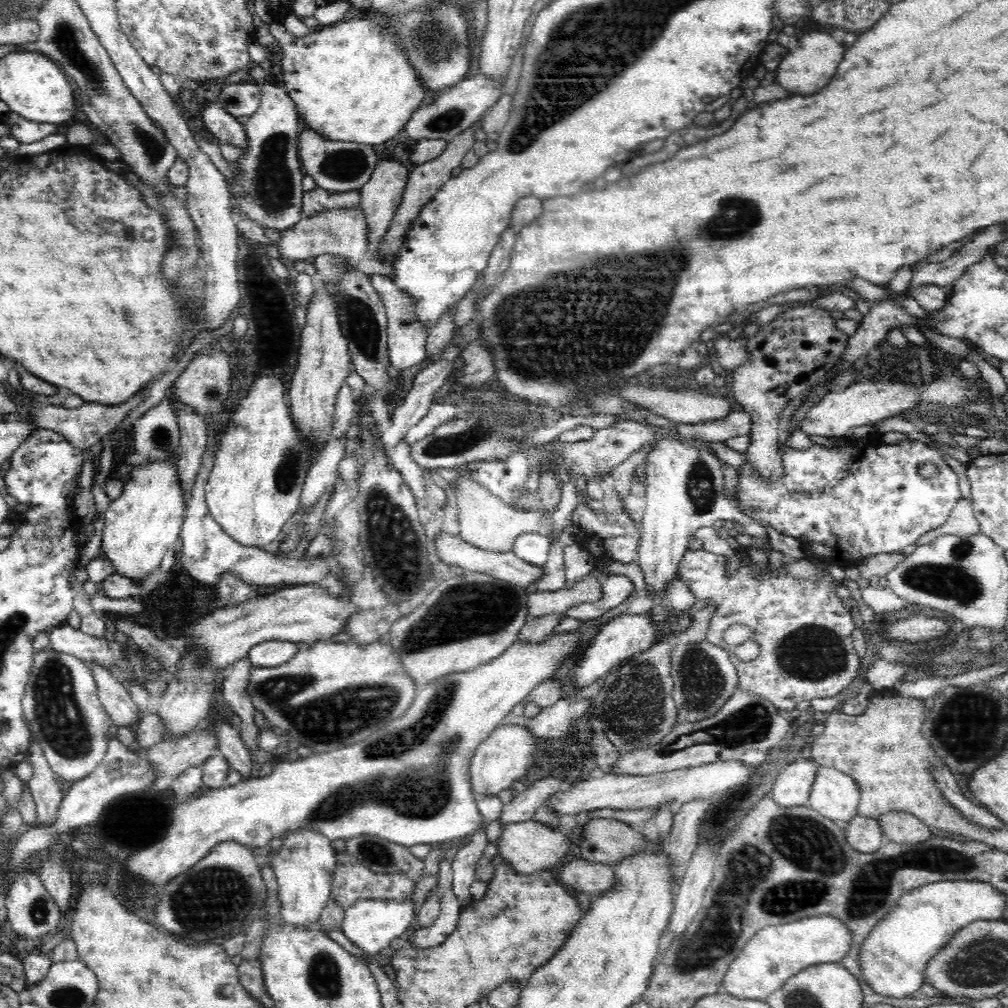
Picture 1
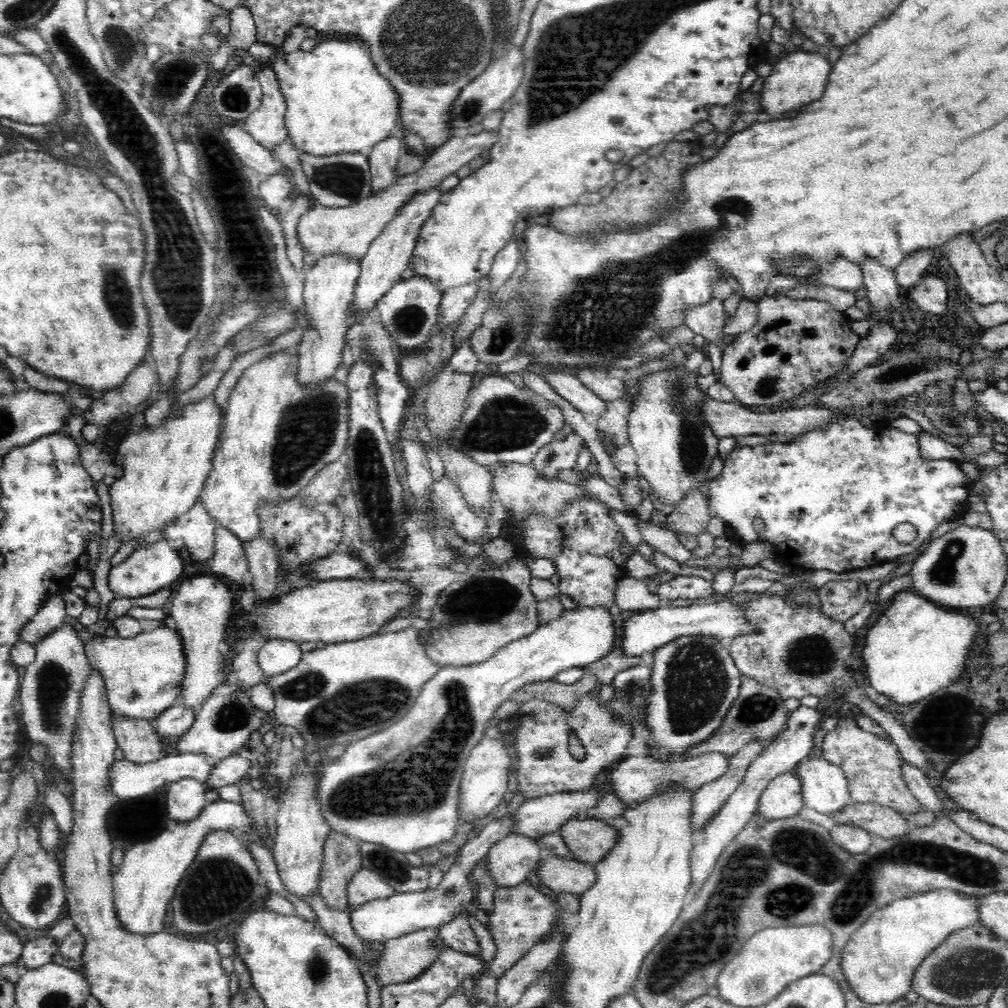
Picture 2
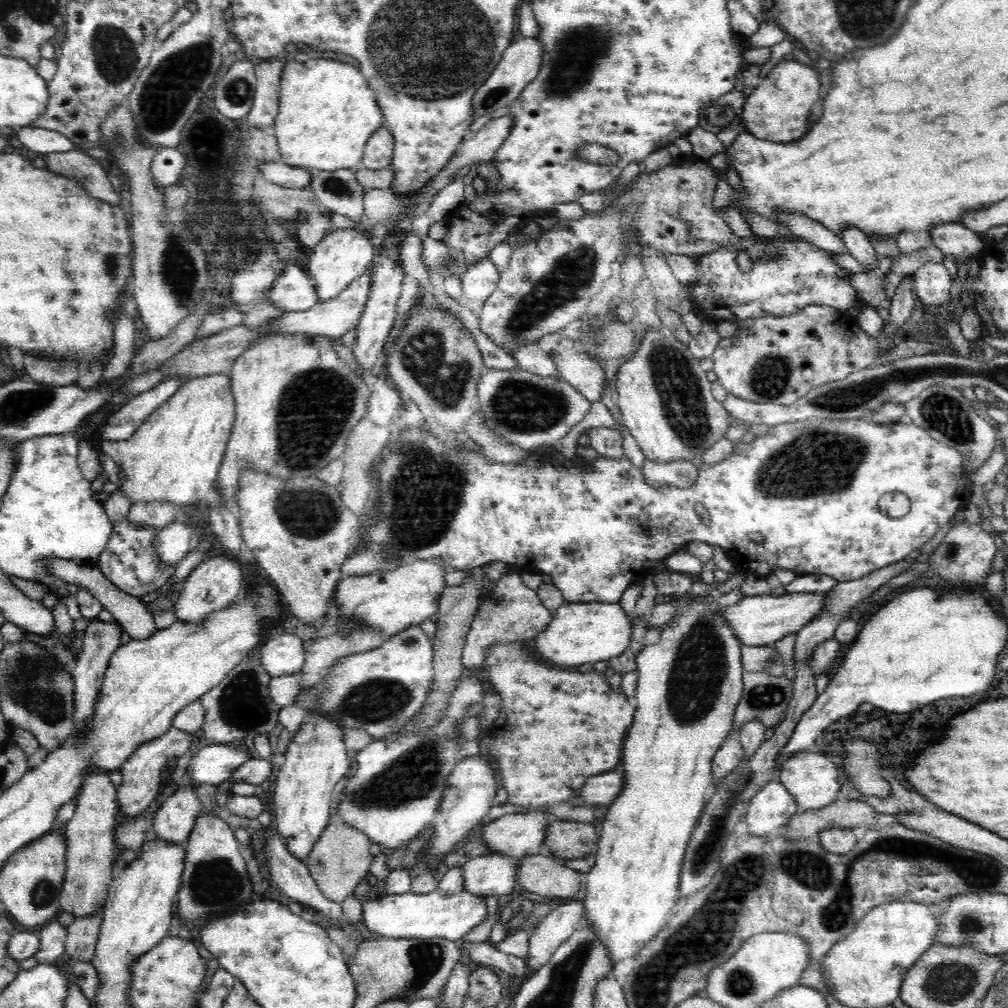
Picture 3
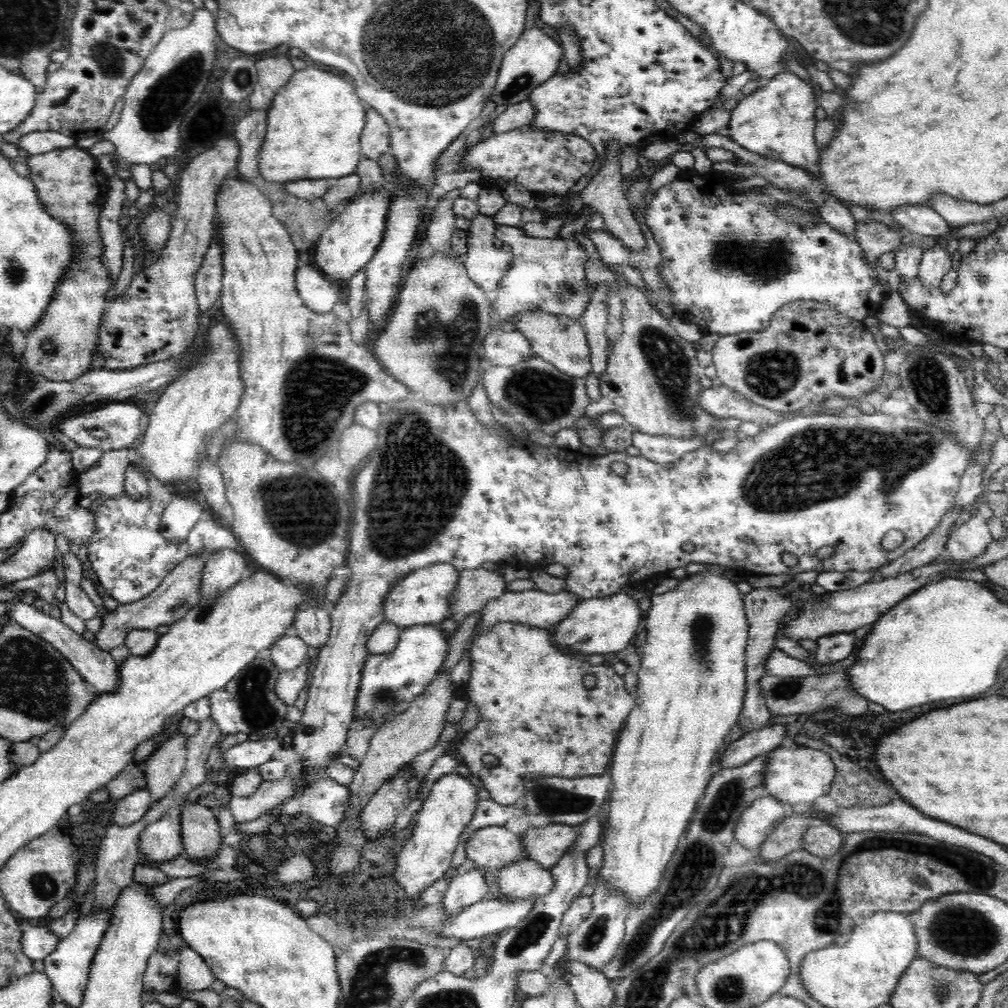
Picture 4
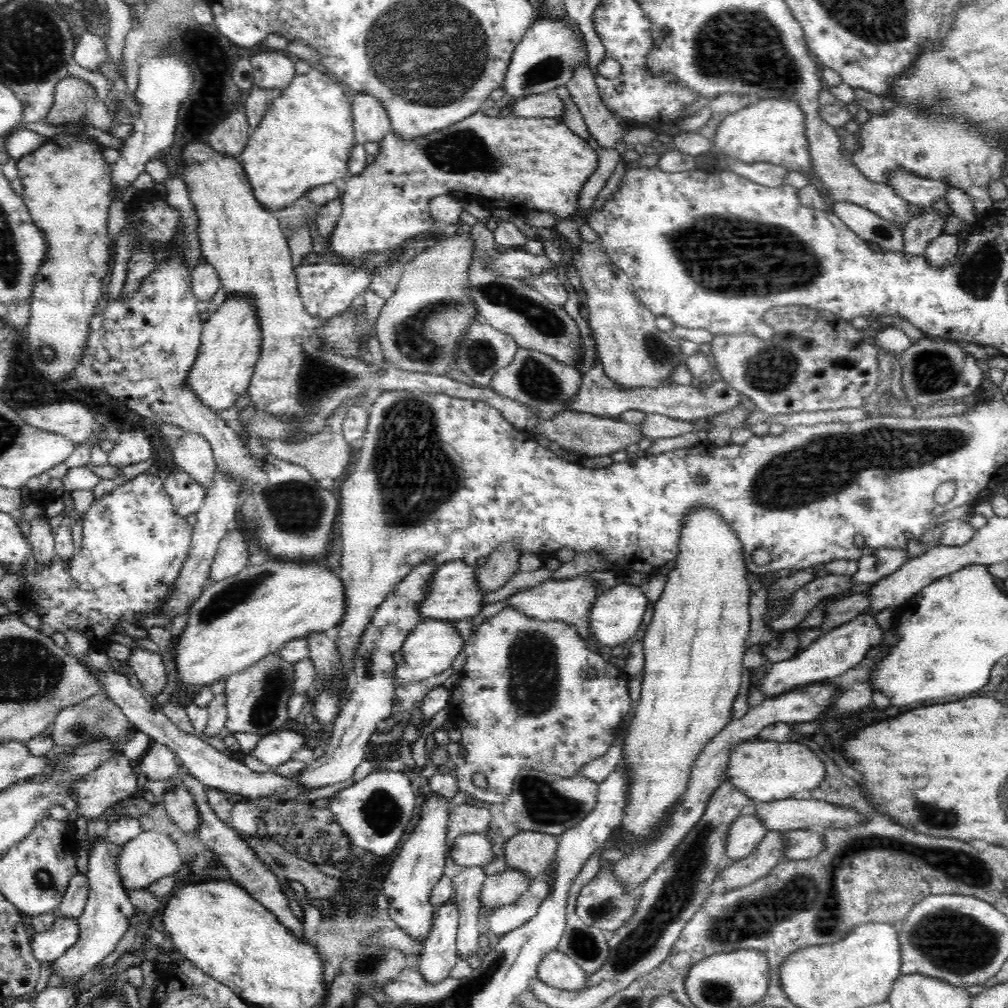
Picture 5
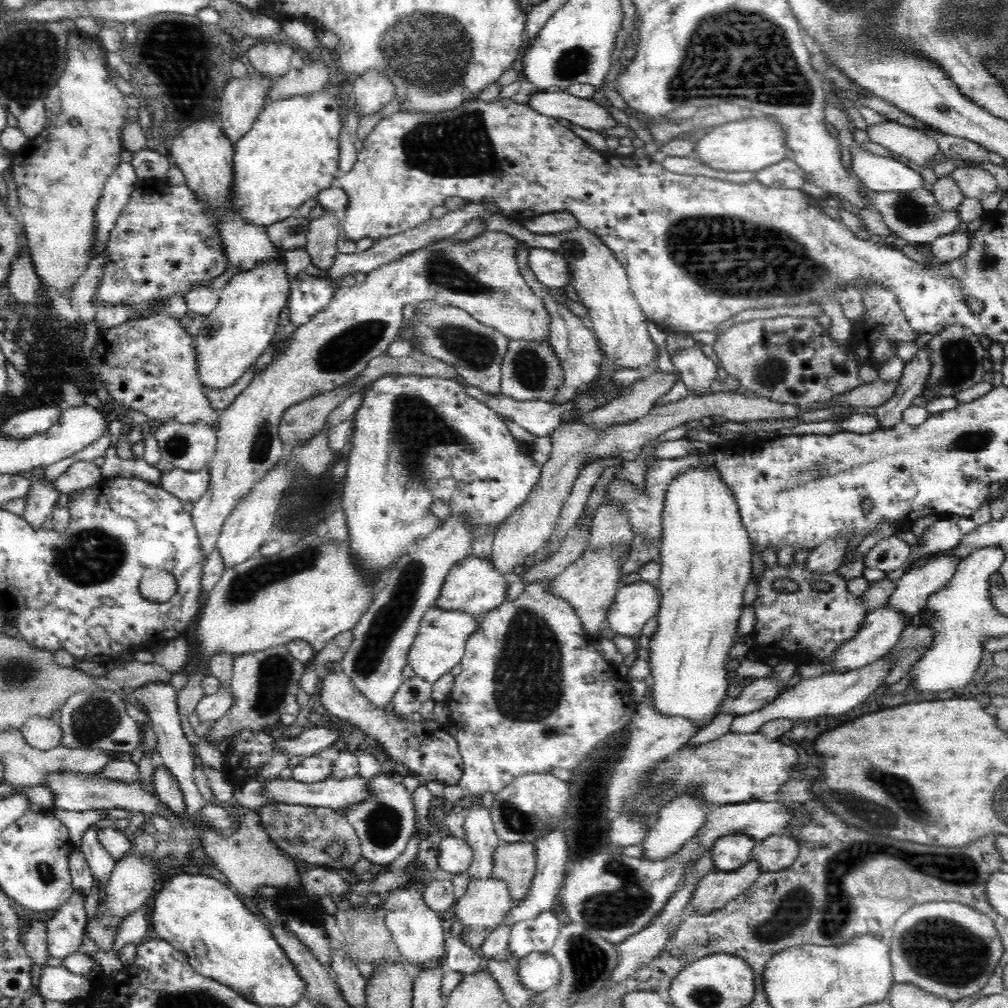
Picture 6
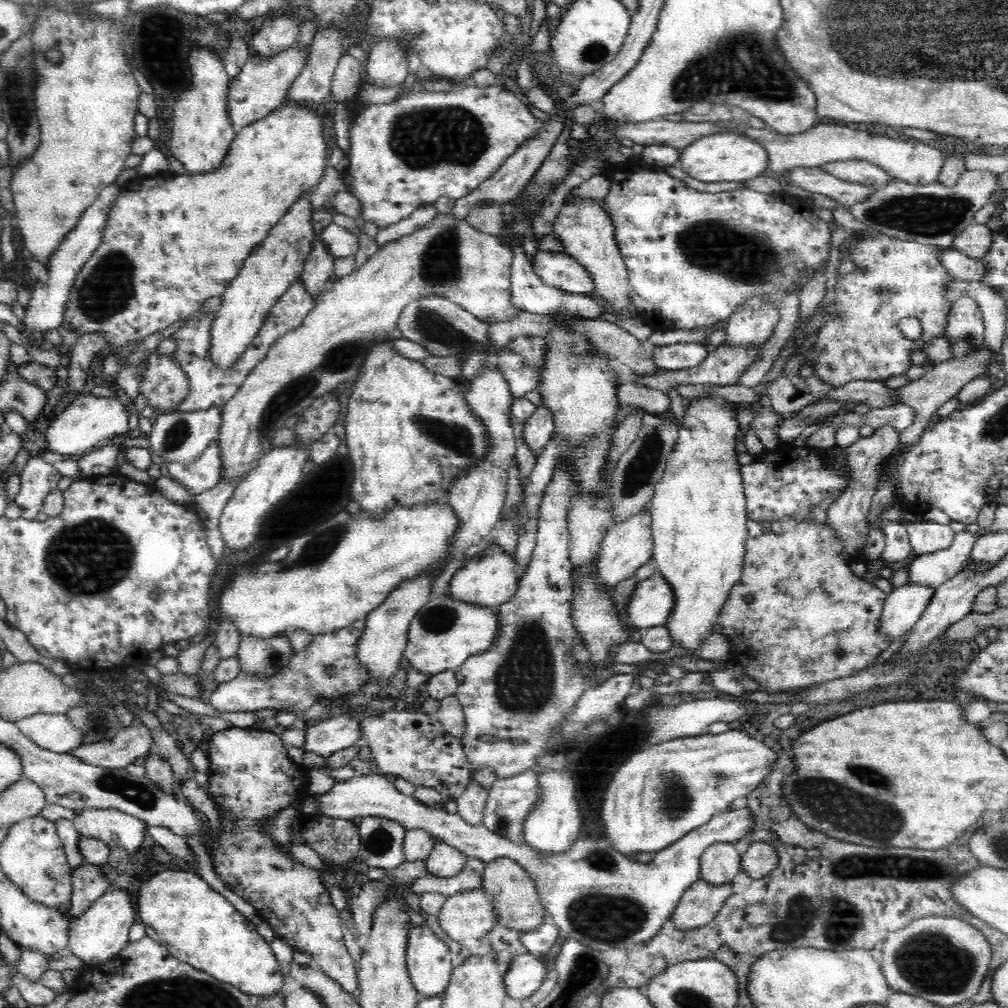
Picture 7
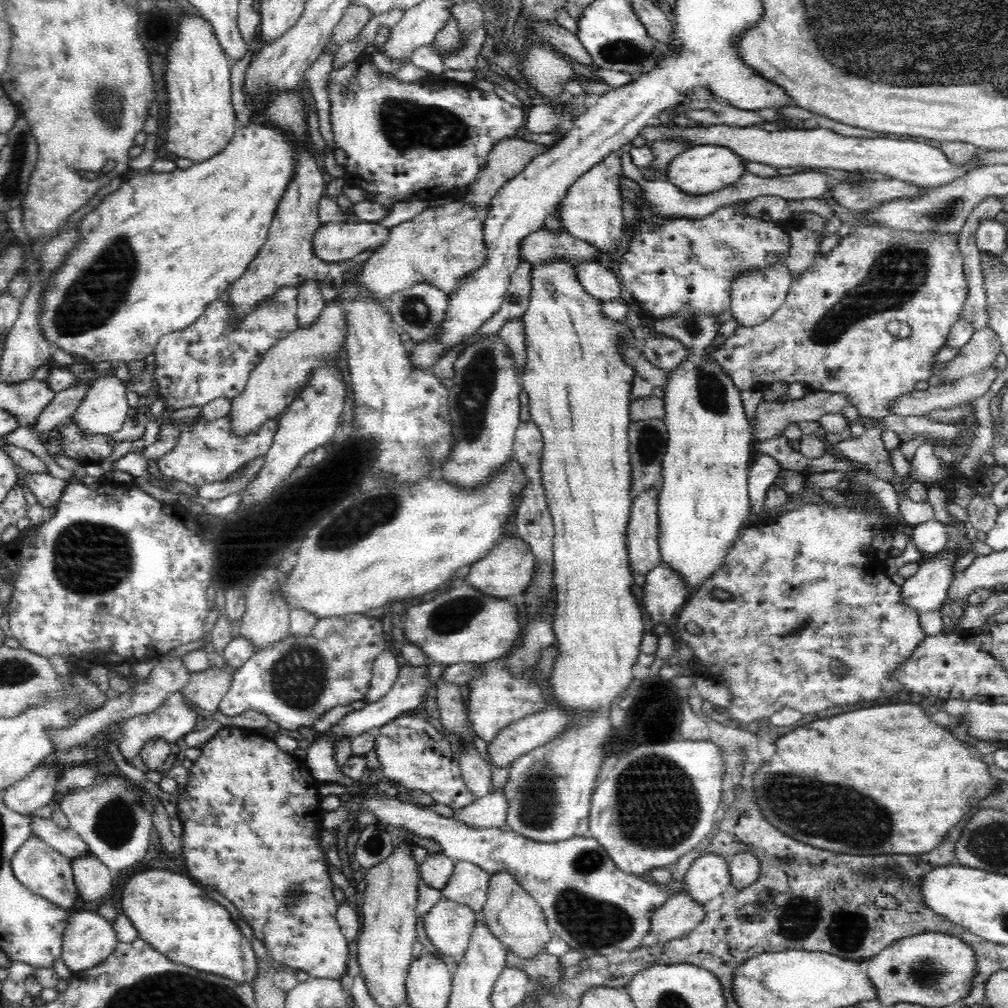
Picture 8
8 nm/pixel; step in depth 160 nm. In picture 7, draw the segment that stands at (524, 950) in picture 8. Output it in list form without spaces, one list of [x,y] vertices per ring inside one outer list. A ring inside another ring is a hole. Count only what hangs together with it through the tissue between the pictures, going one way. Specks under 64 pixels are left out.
[[[498,859],[486,864],[481,886],[485,894],[492,898],[492,908],[496,911],[496,918],[500,925],[516,929],[518,932],[538,930],[544,920],[544,905],[540,902],[540,895],[534,887],[529,873],[520,864],[512,860]]]

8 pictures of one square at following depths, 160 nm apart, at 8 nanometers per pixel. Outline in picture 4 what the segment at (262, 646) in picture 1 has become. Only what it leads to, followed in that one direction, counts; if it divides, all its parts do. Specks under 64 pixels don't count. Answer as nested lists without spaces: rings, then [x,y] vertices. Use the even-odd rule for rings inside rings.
[[[283,636],[269,648],[271,661],[280,671],[294,670],[294,668],[304,664],[308,647],[308,644],[299,636]]]

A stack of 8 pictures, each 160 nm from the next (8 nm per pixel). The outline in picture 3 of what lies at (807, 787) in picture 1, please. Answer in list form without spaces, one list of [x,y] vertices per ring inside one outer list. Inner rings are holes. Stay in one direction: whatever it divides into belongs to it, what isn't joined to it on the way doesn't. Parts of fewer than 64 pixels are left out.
[[[778,780],[762,786],[749,802],[748,832],[754,836],[770,836],[780,831],[798,811],[796,804],[792,794]]]

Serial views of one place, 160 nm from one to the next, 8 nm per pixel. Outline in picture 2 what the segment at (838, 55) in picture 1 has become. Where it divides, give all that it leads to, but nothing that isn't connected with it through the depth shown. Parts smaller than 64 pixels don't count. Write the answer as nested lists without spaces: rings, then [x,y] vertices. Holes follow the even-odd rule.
[[[794,50],[786,58],[780,59],[773,66],[770,75],[765,78],[762,106],[766,108],[768,114],[778,116],[778,114],[786,114],[788,110],[798,110],[812,100],[818,100],[826,88],[830,70],[832,70],[832,64],[826,60],[824,54]]]

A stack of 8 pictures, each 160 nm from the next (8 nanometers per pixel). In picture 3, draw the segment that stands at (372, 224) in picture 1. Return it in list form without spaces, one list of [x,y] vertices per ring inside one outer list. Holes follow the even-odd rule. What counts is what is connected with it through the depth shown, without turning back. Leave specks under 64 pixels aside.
[[[385,125],[380,126],[368,138],[360,166],[372,170],[388,168],[392,164],[393,150],[394,139],[392,133]]]

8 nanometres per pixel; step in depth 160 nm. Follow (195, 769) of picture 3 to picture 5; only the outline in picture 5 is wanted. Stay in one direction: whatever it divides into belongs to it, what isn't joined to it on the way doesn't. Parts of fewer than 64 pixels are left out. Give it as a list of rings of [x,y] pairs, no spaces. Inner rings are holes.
[[[282,729],[262,737],[248,756],[242,752],[235,756],[244,761],[253,758],[266,764],[269,768],[276,768],[291,760],[292,754],[306,748],[306,744],[304,736],[300,735],[297,729]]]

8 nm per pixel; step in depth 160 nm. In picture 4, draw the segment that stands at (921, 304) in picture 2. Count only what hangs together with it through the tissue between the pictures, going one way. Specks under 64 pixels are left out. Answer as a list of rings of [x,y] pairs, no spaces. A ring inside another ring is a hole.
[[[932,246],[923,253],[917,276],[920,277],[920,283],[926,289],[939,288],[944,276],[950,270],[952,270],[952,256],[948,253],[947,248],[944,250]]]

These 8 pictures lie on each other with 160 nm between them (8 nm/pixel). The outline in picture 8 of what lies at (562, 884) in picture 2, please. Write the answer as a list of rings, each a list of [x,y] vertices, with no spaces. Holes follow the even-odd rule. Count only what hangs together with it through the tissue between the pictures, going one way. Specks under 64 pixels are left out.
[[[442,895],[423,917],[425,931],[436,947],[437,955],[458,960],[470,944],[470,934],[480,914],[470,905],[460,904]]]

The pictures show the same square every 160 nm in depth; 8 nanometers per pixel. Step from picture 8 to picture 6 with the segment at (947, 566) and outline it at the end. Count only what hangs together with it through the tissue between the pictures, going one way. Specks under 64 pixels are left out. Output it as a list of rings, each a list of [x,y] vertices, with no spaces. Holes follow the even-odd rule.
[[[883,605],[872,612],[868,612],[864,617],[858,635],[850,640],[850,642],[846,642],[840,646],[839,650],[835,652],[835,659],[832,659],[832,662],[828,666],[833,668],[833,672],[845,673],[876,662],[876,660],[887,655],[891,651],[891,648],[897,644],[903,628],[908,623],[910,623],[910,618],[902,616],[889,606]]]

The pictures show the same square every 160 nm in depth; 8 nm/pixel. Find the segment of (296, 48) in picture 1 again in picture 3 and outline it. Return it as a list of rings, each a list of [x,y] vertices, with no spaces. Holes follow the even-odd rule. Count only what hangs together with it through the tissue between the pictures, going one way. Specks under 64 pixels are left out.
[[[311,58],[306,62],[299,62],[293,59],[284,63],[280,84],[278,116],[273,126],[277,146],[280,147],[281,162],[312,170],[331,171],[359,167],[368,138],[384,125],[376,95],[372,94],[362,71],[356,65],[348,64],[348,61]]]

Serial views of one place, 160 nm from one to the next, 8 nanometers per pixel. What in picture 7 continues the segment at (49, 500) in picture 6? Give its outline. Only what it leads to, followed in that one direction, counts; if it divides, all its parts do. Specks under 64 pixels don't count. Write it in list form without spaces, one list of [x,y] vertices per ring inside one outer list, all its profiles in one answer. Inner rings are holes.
[[[42,456],[28,459],[21,471],[21,485],[14,500],[21,508],[21,517],[35,520],[43,511],[44,498],[57,488],[61,474]]]

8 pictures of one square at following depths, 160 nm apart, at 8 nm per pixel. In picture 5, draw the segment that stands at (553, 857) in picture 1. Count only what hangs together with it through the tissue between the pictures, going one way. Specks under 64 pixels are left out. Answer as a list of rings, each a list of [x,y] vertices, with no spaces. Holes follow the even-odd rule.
[[[452,900],[440,905],[434,916],[434,927],[424,940],[424,950],[418,957],[418,972],[428,983],[444,980],[458,962],[457,930],[460,913]]]

